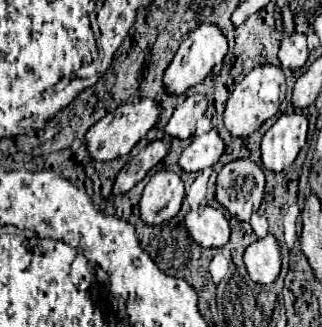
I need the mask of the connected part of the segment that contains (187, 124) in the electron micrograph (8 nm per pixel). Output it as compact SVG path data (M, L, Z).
M188 95L182 105L176 107L172 119L164 127L166 135L178 137L178 139L188 139L196 131L196 121L206 113L208 109L208 99L206 95Z

